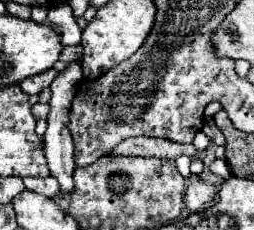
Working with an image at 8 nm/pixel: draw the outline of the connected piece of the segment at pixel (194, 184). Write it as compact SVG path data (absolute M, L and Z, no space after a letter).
M190 181L186 187L186 195L184 195L184 203L190 211L198 211L200 207L204 207L206 203L210 203L216 197L216 187L208 181Z

